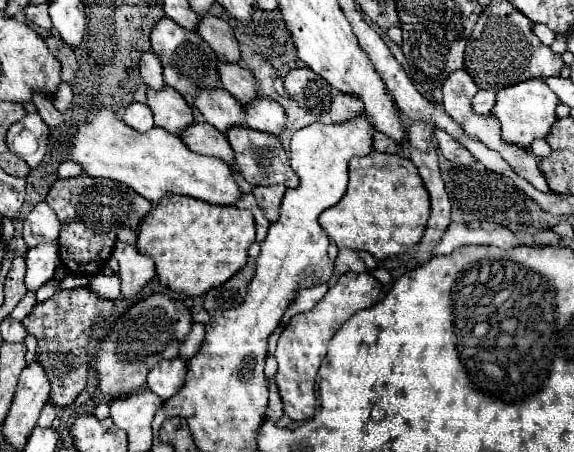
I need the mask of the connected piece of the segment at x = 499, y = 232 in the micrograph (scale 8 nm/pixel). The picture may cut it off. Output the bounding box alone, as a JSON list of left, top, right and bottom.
[433,220,523,256]

